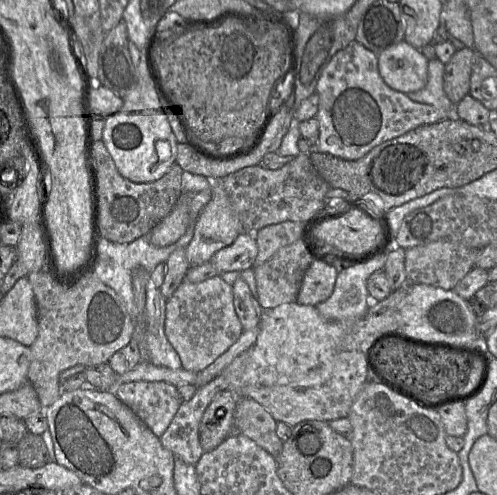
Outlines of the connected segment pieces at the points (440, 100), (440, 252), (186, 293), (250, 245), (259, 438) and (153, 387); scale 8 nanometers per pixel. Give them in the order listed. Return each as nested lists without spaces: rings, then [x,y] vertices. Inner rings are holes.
[[[430,43],[419,49],[429,60],[428,81],[426,86],[416,92],[406,94],[411,100],[434,106],[448,114],[447,119],[460,119],[456,115],[455,105],[449,100],[443,89],[445,64],[436,58],[435,44]]]
[[[438,240],[405,249],[405,272],[411,284],[427,284],[453,290],[458,282],[475,267],[480,250],[474,250],[458,241]]]
[[[220,276],[197,283],[183,280],[174,294],[166,300],[165,334],[178,353],[184,370],[199,372],[205,369],[227,351],[239,339],[243,331],[234,308],[232,285]]]
[[[242,233],[229,246],[214,254],[210,263],[220,272],[244,271],[254,267],[258,247],[254,233]]]
[[[251,398],[237,400],[234,431],[253,440],[274,458],[281,452],[283,441],[276,434],[276,421],[262,405]]]
[[[134,381],[120,385],[115,395],[160,438],[183,400],[177,387],[167,382]]]

